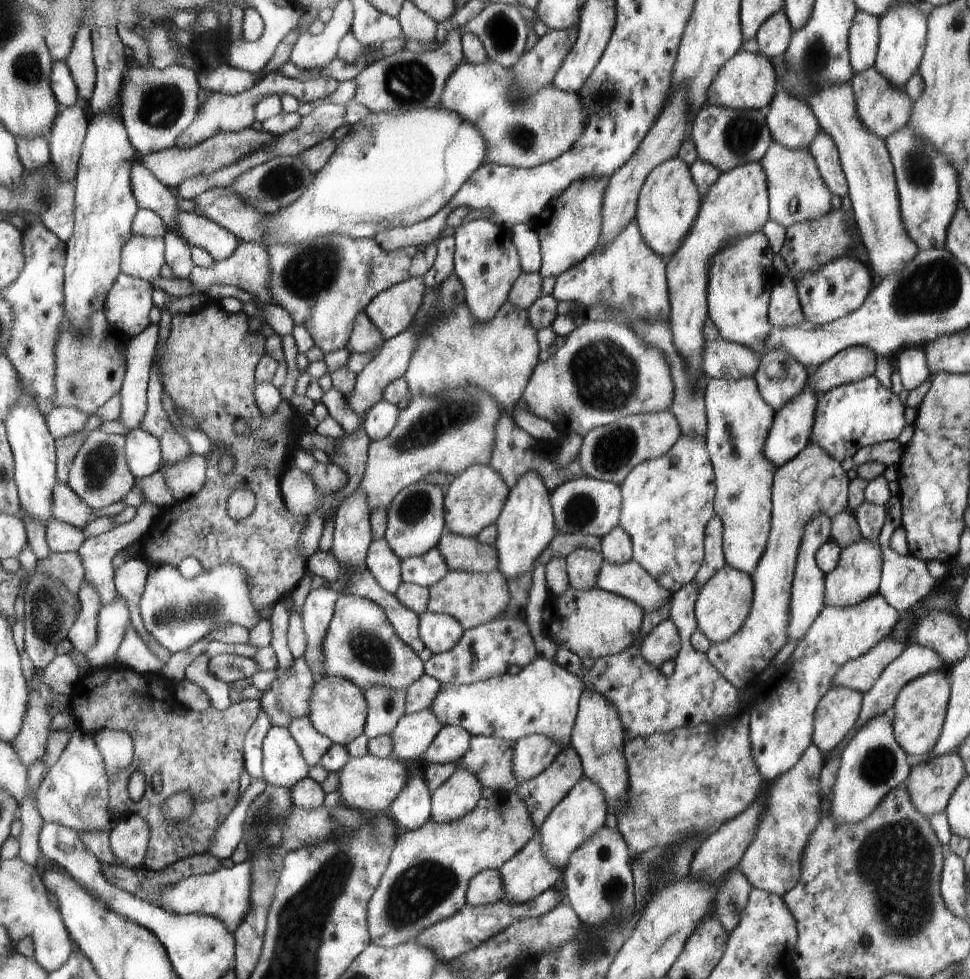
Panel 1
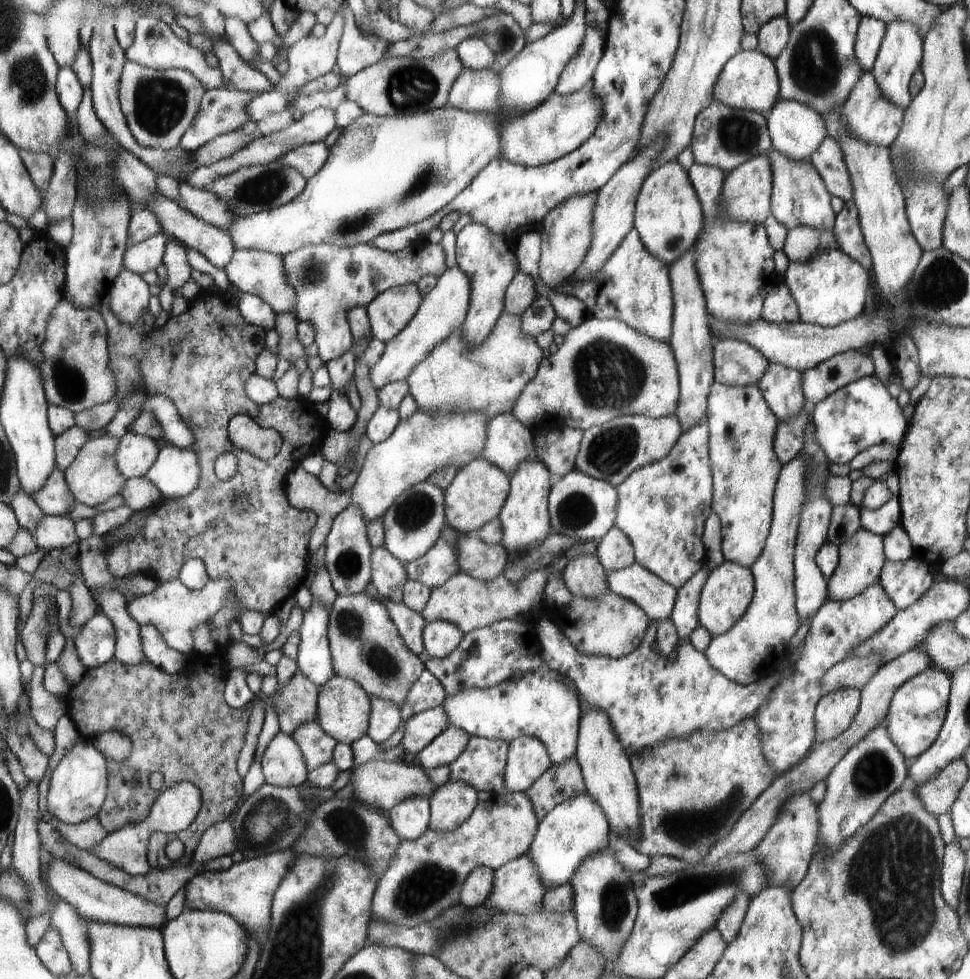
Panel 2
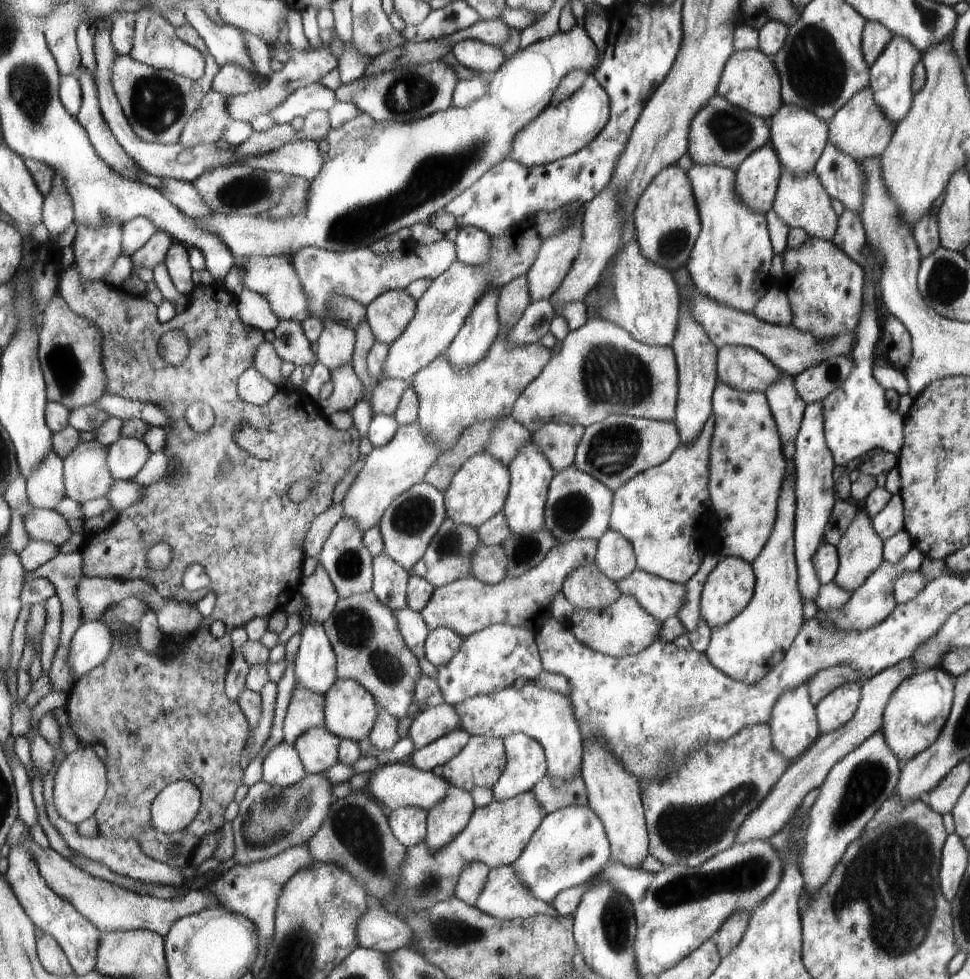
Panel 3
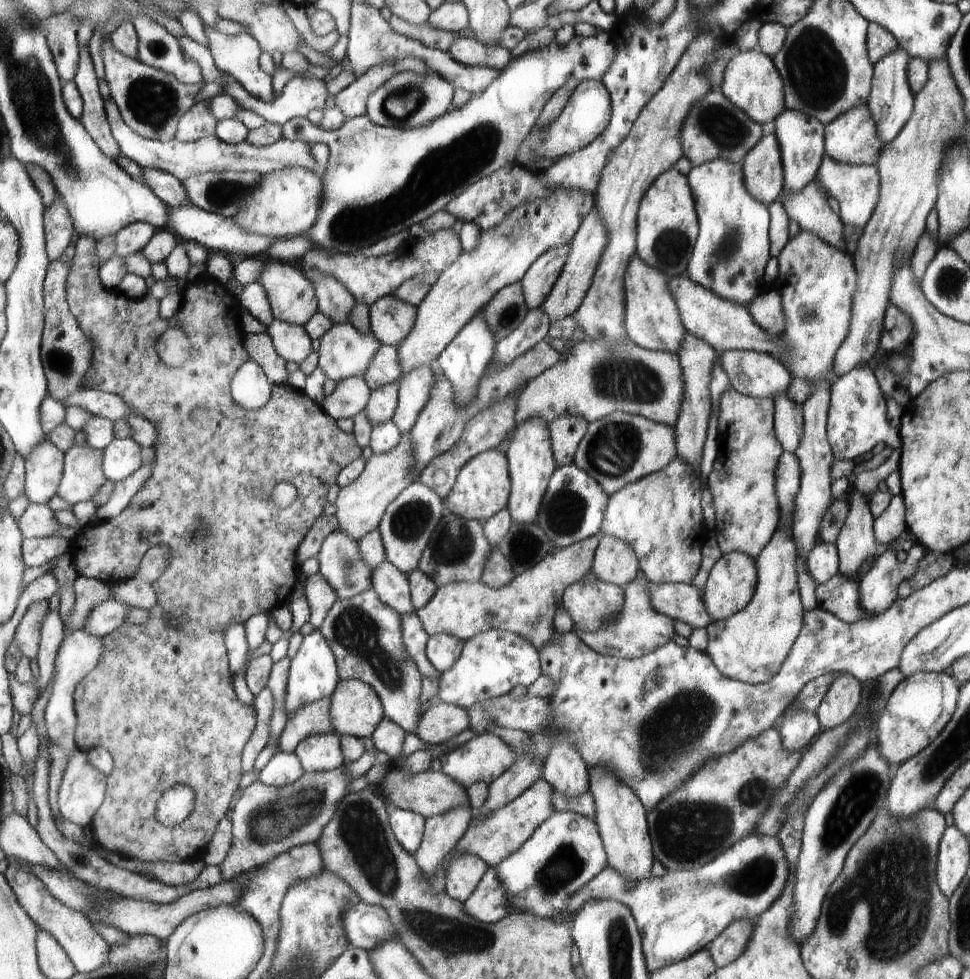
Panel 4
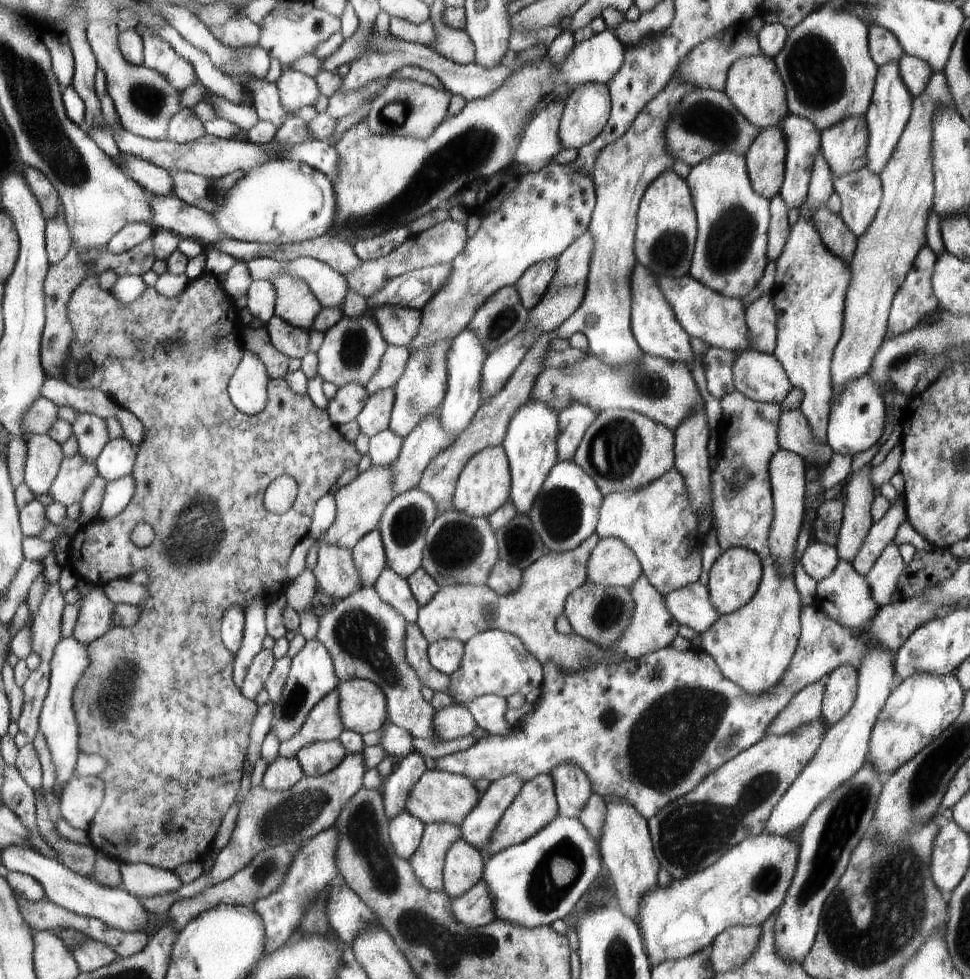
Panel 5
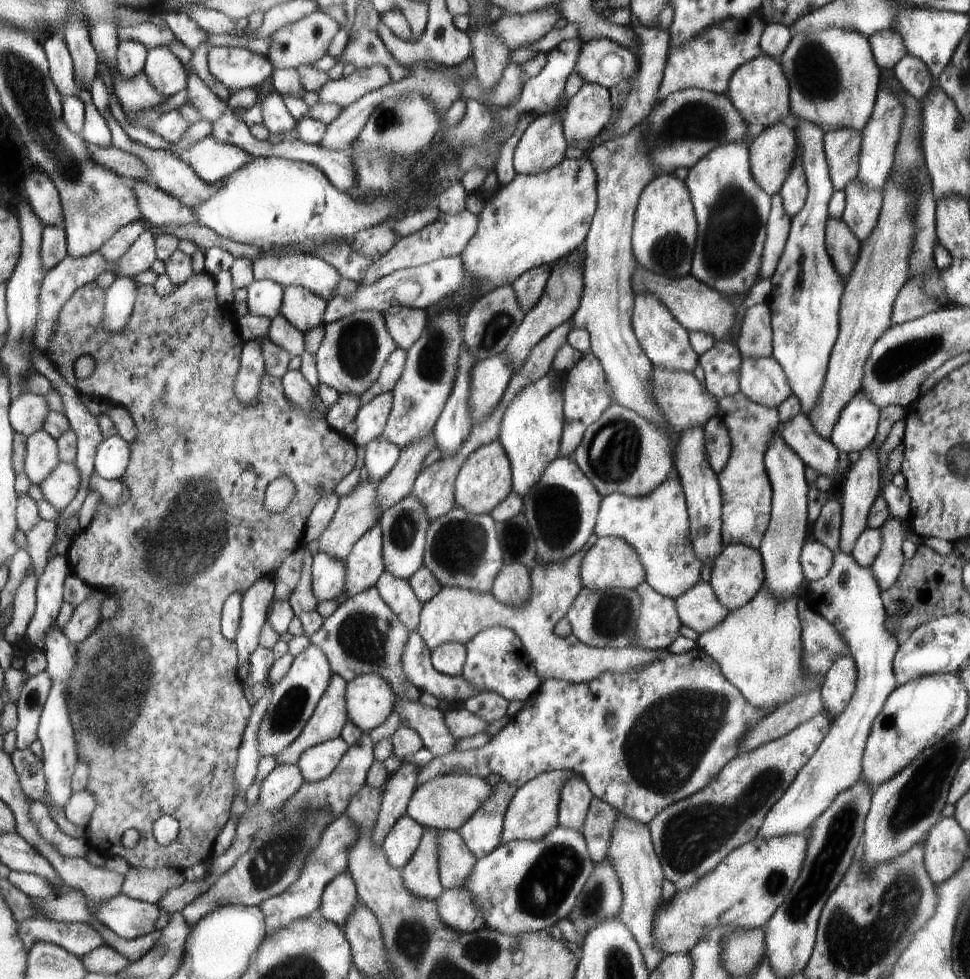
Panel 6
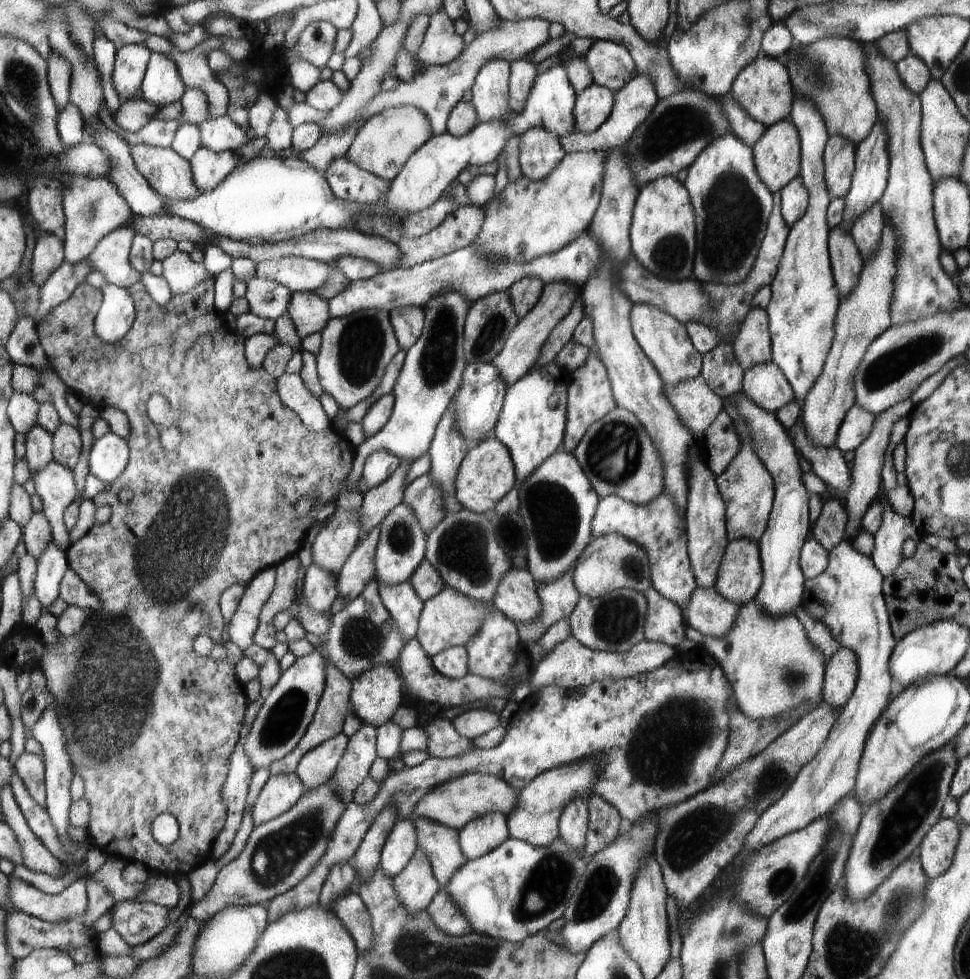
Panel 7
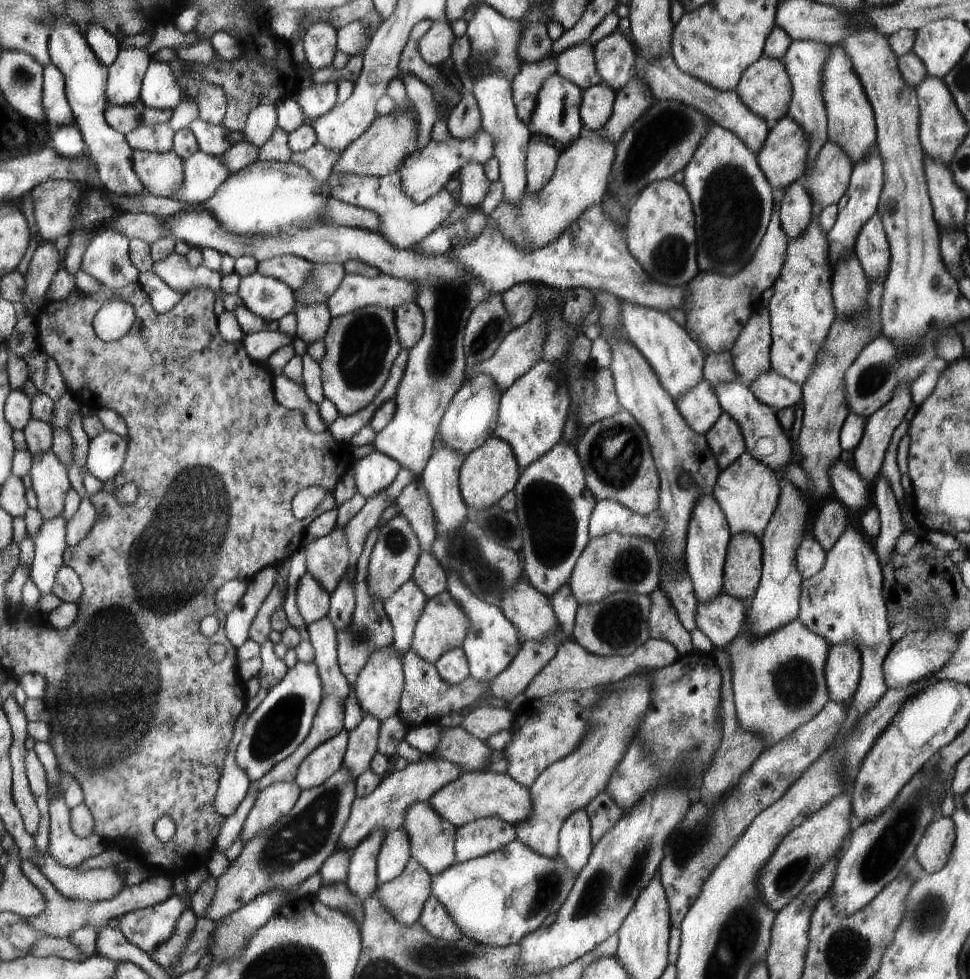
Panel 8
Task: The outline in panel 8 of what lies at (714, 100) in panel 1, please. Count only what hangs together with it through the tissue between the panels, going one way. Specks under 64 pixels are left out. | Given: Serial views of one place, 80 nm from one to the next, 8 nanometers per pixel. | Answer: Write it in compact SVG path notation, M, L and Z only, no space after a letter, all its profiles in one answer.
M762 55L743 73L735 90L741 101L756 116L766 121L769 130L772 130L776 123L788 114L788 104L790 104L790 98L793 98L793 90L790 90L791 79L789 74L786 74L786 69L787 67L782 66L782 61L778 62L778 59L772 60Z

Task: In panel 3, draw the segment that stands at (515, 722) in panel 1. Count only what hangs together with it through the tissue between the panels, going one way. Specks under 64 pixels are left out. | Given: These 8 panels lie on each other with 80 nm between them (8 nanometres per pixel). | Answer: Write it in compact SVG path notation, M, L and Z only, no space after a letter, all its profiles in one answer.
M527 682L522 688L509 686L489 695L476 695L459 702L455 707L460 714L462 728L469 735L505 739L514 732L524 732L537 740L547 757L547 774L560 780L579 774L583 762L583 741L569 698L535 683Z

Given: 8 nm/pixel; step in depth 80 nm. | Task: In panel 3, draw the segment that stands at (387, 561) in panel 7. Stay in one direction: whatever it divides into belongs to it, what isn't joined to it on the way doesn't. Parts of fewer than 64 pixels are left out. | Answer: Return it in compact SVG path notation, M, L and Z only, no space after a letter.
M426 481L414 484L408 490L400 493L388 505L380 519L378 526L383 538L383 551L410 572L427 552L428 545L442 528L446 517L446 495L444 492L429 485Z

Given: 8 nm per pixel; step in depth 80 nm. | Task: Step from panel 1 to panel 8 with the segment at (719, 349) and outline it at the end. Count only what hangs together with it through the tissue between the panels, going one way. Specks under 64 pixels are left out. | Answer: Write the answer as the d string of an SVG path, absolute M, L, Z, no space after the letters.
M774 368L760 373L757 379L749 382L748 388L762 404L775 412L796 407L803 398L802 387L776 373Z

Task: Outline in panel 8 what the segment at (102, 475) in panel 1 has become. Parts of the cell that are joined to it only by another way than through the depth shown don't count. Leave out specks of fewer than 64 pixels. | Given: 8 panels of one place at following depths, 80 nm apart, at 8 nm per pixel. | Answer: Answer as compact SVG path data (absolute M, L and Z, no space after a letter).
M51 451L42 457L33 457L31 476L39 496L39 509L47 521L56 520L66 510L68 494L74 487L67 467L58 455Z

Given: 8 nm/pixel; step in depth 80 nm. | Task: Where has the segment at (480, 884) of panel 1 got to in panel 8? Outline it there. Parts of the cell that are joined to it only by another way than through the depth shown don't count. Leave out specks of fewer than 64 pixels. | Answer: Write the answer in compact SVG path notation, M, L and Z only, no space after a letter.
M428 801L413 805L409 809L403 826L409 836L411 856L424 866L432 876L444 873L456 864L455 834L458 828L440 818L440 815L433 810Z

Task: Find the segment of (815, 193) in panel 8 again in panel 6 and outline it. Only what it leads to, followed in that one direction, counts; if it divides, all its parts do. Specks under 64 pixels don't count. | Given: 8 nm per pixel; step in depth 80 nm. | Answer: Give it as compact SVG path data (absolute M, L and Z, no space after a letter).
M850 128L824 133L827 165L836 192L844 192L858 177L862 145L862 133Z

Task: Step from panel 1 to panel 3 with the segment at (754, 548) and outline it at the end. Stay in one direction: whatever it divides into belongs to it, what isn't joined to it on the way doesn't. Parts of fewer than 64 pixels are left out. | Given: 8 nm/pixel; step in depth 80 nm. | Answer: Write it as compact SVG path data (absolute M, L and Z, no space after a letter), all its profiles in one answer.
M720 383L715 386L712 398L716 438L711 454L712 508L716 525L714 532L722 541L720 552L726 557L742 558L754 562L773 532L777 520L778 502L782 492L788 464L783 454L782 439L775 423L774 412L763 392L739 391L735 387Z

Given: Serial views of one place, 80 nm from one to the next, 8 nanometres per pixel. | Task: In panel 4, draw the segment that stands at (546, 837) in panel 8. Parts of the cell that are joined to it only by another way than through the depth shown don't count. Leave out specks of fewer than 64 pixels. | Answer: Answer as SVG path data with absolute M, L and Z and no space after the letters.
M540 778L530 789L519 794L514 801L507 805L493 810L483 819L478 819L470 824L467 832L463 834L462 840L458 842L454 849L447 854L447 857L437 866L437 869L430 874L424 875L421 870L421 878L425 880L427 887L434 895L446 892L447 873L453 864L455 857L461 855L474 855L483 859L491 867L497 867L505 859L516 853L535 834L535 830L547 820L554 812L551 803L552 786L546 779Z

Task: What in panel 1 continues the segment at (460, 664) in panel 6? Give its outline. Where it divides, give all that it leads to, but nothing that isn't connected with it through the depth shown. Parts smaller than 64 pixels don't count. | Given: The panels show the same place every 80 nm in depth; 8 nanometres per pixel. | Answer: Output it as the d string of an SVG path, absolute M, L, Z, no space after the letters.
M426 610L419 618L419 634L434 655L454 649L463 638L463 625L449 614Z

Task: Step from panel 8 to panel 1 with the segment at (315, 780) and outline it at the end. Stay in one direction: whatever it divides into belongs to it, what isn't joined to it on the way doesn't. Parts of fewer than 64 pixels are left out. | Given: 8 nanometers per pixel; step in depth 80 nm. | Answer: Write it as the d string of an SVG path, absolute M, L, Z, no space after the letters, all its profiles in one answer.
M298 717L287 726L292 738L297 742L308 767L319 764L331 748L333 742L315 729L311 719Z

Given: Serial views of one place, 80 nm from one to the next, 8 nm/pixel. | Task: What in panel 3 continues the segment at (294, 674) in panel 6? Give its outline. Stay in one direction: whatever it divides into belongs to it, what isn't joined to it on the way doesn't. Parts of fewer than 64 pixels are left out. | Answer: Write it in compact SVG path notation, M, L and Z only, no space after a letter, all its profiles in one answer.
M310 620L300 634L301 641L293 660L296 682L323 696L337 679L334 651L323 623Z

